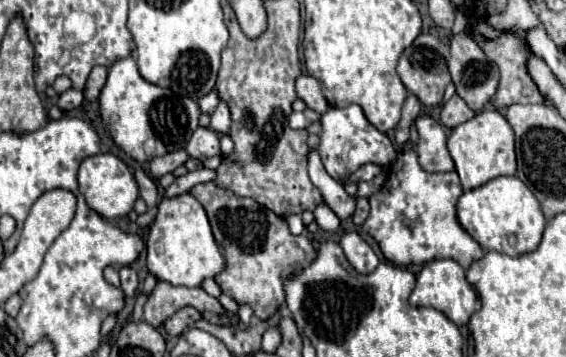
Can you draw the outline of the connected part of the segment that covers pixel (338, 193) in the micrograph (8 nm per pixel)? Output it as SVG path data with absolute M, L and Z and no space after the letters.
M309 149L309 177L313 181L313 185L321 191L323 201L331 207L331 211L339 217L339 219L347 219L353 215L355 211L355 197L347 195L343 185L335 179L331 179L331 175L327 175L317 149Z

